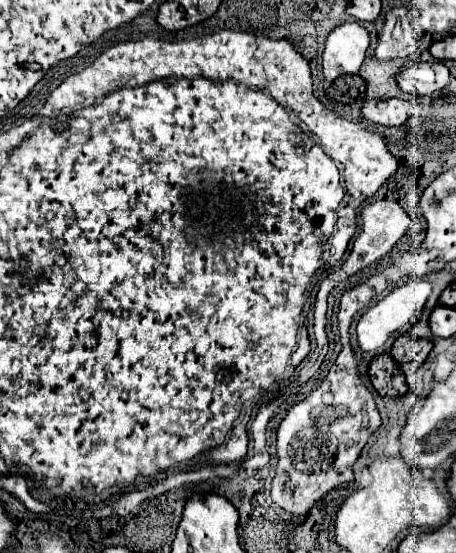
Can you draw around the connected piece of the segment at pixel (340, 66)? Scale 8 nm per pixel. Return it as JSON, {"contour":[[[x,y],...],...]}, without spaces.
{"contour":[[[345,22],[329,36],[323,50],[323,74],[327,82],[343,74],[357,74],[369,48],[369,32],[359,22]]]}

